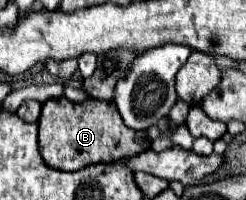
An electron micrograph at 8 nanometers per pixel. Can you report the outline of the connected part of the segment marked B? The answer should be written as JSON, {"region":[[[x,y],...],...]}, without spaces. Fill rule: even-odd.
{"region":[[[89,97],[83,103],[71,103],[67,99],[49,99],[43,103],[41,117],[39,117],[39,145],[41,145],[41,155],[47,161],[47,165],[63,171],[77,171],[83,169],[91,163],[115,163],[123,161],[129,157],[135,157],[151,147],[147,139],[147,131],[135,131],[123,125],[119,111],[115,111],[115,105],[109,101],[99,101]]]}

